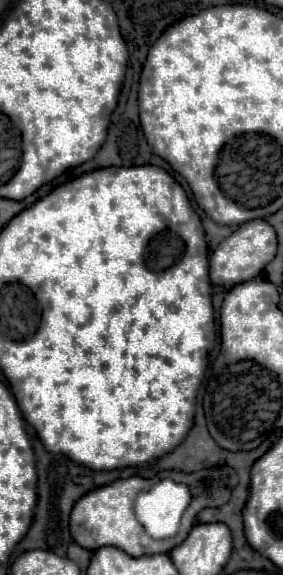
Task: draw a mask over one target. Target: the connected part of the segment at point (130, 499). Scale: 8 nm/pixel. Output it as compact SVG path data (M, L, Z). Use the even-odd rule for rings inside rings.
M141 477L117 479L109 485L97 487L93 491L89 491L87 495L83 495L75 503L73 513L71 513L71 535L73 535L75 543L85 549L91 549L91 551L105 547L105 545L113 545L113 547L123 549L131 557L141 557L141 553L145 553L145 555L169 553L173 547L177 547L189 535L193 525L181 525L181 531L175 537L155 541L143 531L143 525L135 517L135 511L133 511L135 497L137 497L137 493L147 491L149 483L153 483L153 479L141 479Z

